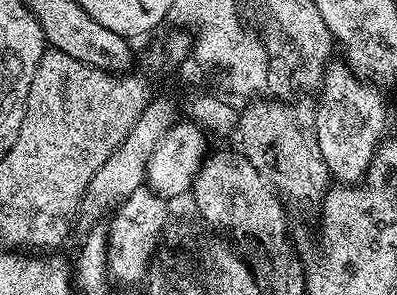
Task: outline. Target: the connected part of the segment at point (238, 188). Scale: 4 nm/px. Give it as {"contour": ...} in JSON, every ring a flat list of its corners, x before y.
{"contour":[[240,150,208,154,193,180,192,197,202,220,227,227,239,240,259,239,263,241,261,249,267,249,269,237,281,237,285,233,283,219,287,209,281,203,282,198]]}

